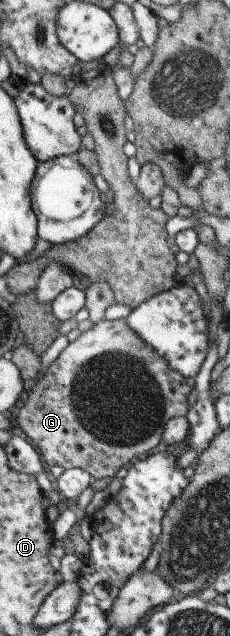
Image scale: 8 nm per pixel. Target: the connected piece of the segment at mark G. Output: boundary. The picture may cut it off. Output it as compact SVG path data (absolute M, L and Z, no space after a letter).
M127 317L114 321L101 321L95 324L90 330L82 333L73 343L70 343L51 363L48 370L41 380L39 380L34 388L30 391L28 401L19 411L16 421L19 428L25 433L27 439L40 453L46 467L60 466L64 470L70 468L80 468L87 471L93 480L103 479L106 477L115 478L121 467L127 467L127 463L131 463L135 457L141 457L145 453L151 453L159 443L163 440L167 423L176 416L187 416L190 413L189 395L194 391L194 387L189 387L185 377L174 371L170 367L170 363L159 355L157 350L153 350L131 327L127 324Z

